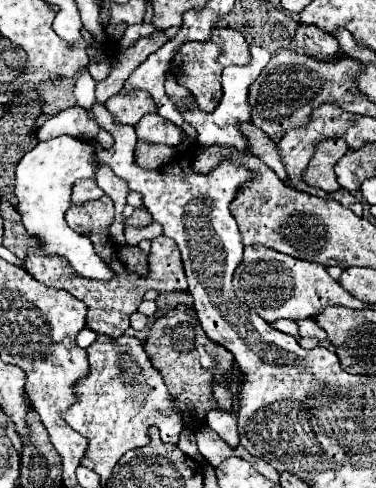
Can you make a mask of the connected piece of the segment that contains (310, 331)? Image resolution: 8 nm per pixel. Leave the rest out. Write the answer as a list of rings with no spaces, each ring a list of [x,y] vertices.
[[[300,319],[296,323],[300,327],[300,337],[316,337],[320,341],[328,341],[328,335],[320,329],[320,325],[314,319]]]

